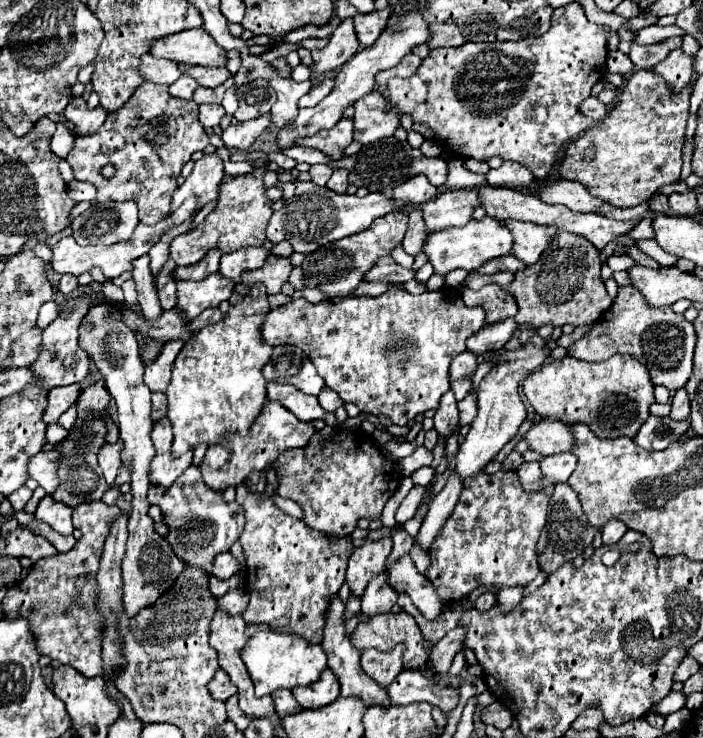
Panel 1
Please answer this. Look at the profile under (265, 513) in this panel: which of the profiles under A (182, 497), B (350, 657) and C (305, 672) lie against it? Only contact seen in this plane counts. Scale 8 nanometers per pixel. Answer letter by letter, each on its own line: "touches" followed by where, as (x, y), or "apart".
A: touches (245, 522)
B: touches (324, 617)
C: touches (294, 633)

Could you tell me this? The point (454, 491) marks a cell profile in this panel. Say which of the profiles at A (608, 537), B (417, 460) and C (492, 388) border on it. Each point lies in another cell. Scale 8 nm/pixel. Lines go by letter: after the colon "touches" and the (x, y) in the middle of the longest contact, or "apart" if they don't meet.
A: apart
B: apart
C: touches (458, 476)

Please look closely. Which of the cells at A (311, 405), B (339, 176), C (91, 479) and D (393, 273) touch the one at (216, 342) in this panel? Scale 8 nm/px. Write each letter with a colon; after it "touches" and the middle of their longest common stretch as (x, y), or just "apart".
A: touches (266, 391)
B: apart
C: apart
D: apart

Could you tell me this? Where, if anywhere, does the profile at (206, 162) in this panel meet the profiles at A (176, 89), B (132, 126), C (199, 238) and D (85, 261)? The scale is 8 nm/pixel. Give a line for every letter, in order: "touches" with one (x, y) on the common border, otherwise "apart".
A: apart
B: touches (171, 197)
C: touches (218, 190)
D: touches (185, 200)

